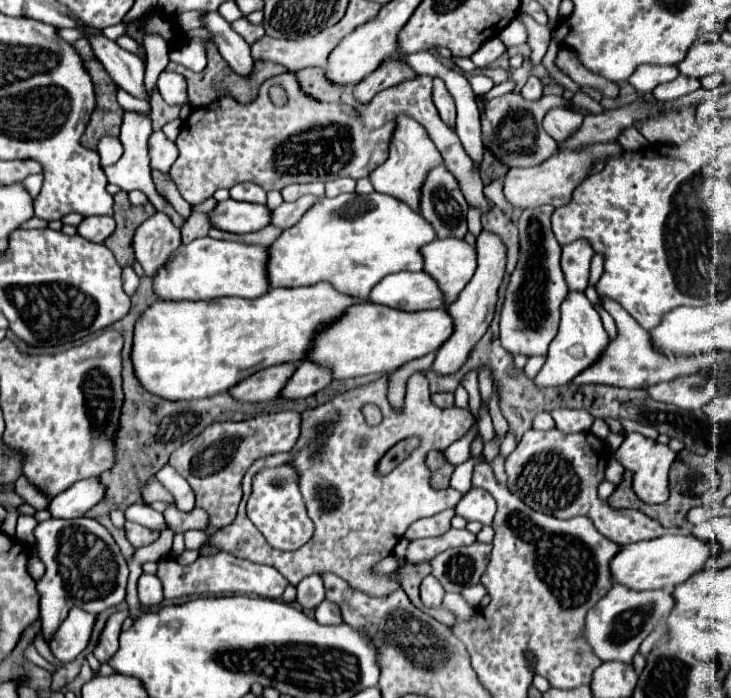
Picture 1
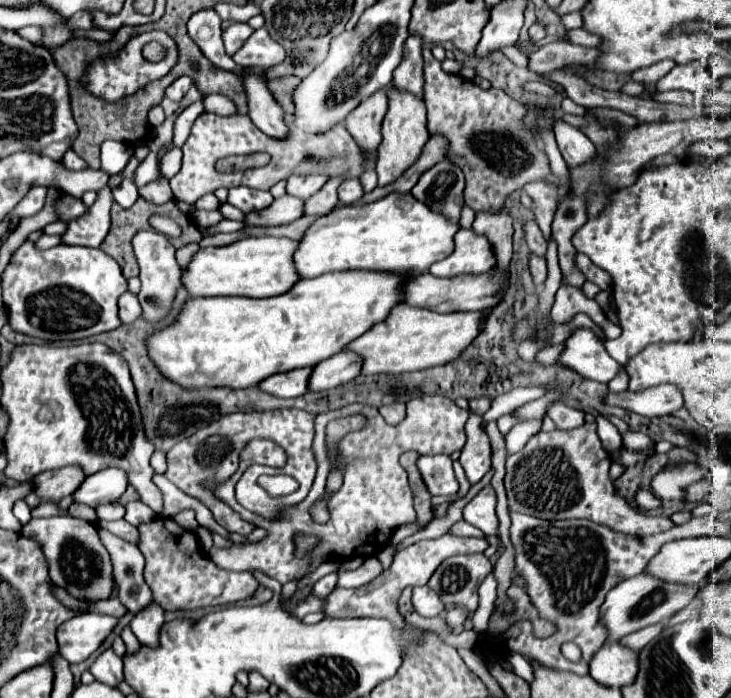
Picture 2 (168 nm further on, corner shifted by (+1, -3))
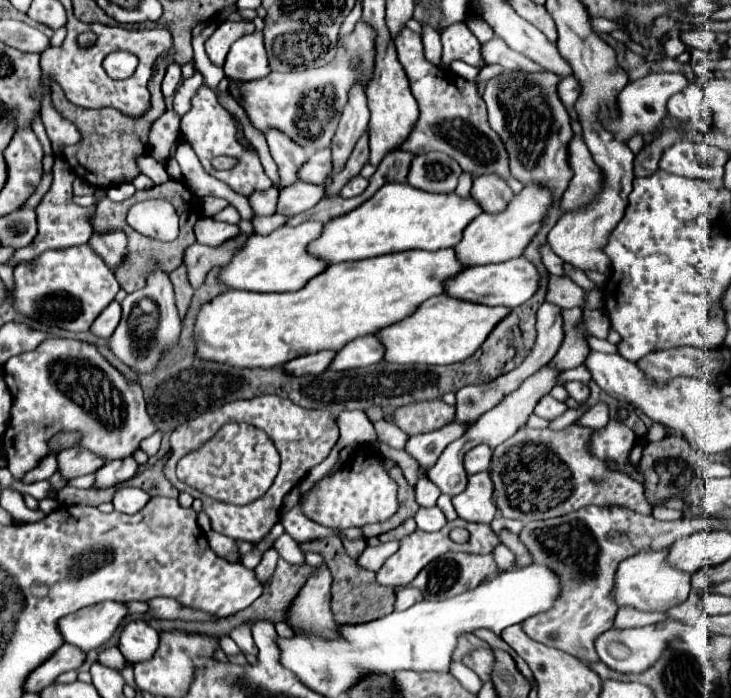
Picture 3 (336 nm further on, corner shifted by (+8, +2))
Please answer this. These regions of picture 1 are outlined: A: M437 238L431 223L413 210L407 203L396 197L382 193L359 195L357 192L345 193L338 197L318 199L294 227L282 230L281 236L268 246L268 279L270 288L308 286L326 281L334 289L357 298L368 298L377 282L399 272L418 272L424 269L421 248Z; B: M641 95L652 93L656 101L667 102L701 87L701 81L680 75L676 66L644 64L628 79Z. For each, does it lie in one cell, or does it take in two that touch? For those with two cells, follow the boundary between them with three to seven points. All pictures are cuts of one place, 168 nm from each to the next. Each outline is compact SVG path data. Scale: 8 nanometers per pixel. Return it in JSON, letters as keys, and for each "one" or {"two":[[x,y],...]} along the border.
{"A":"one","B":{"two":[[679,74],[670,80],[658,84],[650,92]]}}

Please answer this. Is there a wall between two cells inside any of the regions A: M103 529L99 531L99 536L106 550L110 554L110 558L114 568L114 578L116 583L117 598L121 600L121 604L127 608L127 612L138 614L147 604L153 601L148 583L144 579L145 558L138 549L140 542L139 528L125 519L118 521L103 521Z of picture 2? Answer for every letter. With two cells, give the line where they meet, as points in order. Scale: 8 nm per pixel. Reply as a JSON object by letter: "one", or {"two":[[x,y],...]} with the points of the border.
{"A":{"two":[[103,529],[109,530],[137,547]]}}

